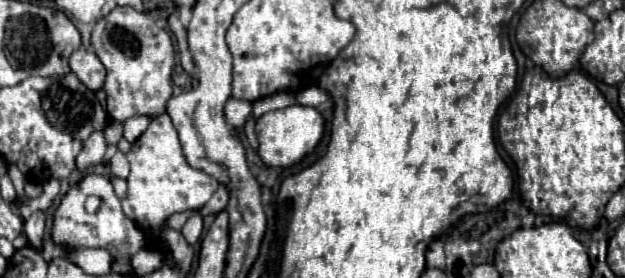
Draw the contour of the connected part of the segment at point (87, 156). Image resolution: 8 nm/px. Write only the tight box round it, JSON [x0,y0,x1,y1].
[76,131,106,169]

